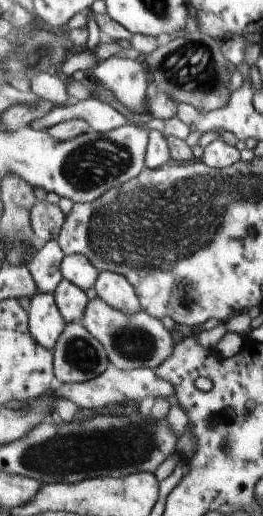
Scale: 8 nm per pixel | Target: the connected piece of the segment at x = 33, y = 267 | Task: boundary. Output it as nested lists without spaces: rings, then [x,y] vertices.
[[[56,240],[39,245],[37,252],[26,265],[37,292],[52,293],[55,290],[62,279],[59,264],[64,255]]]

